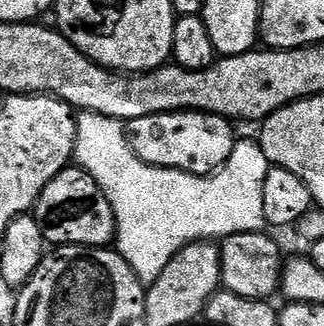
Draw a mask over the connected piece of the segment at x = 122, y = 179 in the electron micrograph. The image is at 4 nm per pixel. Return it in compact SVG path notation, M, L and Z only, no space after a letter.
M98 113L76 114L75 161L86 169L115 211L116 252L148 287L183 247L196 241L220 242L231 235L259 233L266 228L263 187L271 168L260 140L238 140L227 163L207 177L143 163L135 155L124 124Z

